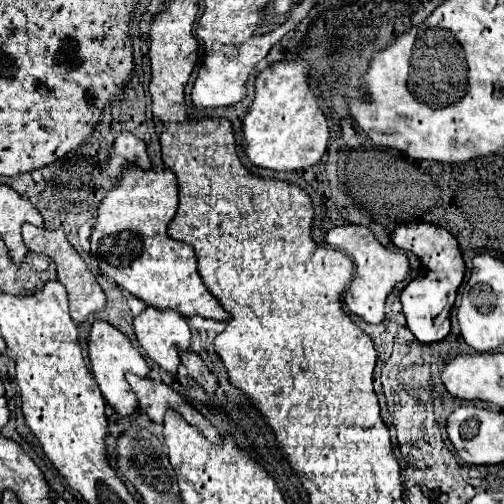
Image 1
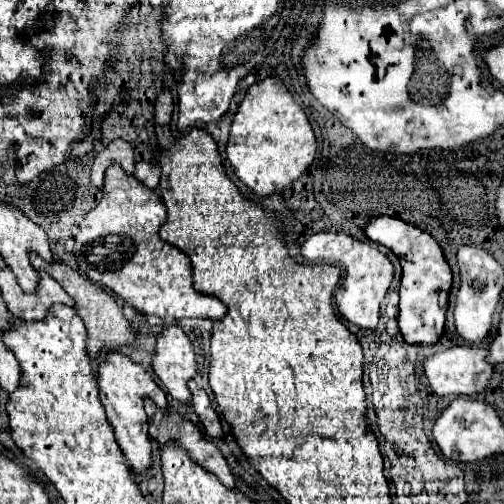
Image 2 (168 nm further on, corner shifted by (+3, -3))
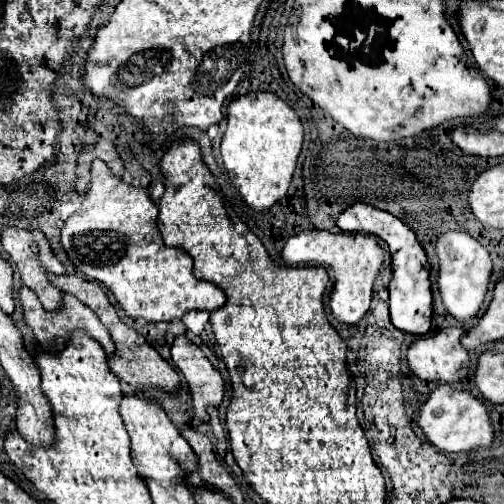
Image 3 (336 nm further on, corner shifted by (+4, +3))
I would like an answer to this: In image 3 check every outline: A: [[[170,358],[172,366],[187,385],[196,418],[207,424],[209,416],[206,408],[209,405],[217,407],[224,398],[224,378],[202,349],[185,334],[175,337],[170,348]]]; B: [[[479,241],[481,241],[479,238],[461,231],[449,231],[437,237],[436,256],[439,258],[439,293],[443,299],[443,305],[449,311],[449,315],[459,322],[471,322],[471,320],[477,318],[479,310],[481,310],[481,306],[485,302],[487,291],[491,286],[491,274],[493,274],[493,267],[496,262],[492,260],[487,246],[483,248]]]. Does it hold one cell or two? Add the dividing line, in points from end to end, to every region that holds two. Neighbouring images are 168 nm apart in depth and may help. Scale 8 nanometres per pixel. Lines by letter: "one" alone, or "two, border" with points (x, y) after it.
A: one
B: one

